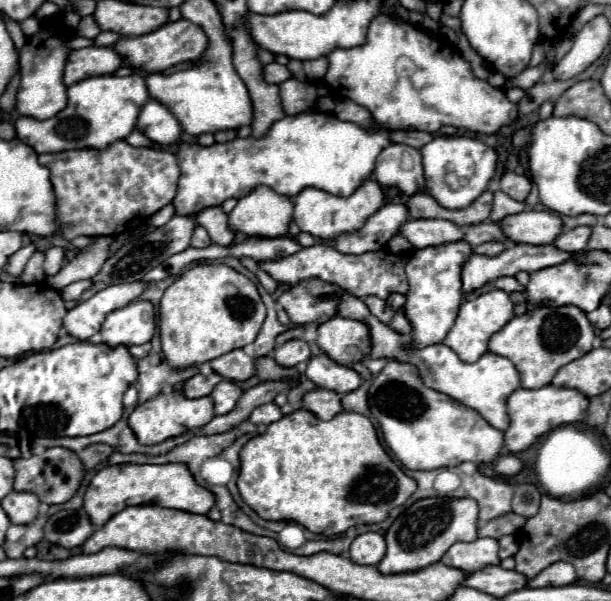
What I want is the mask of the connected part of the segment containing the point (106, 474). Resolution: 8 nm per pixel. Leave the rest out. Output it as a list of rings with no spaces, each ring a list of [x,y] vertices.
[[[108,465],[102,467],[86,487],[84,493],[84,511],[88,513],[94,527],[102,527],[112,515],[120,513],[130,505],[156,503],[168,509],[180,509],[188,513],[206,515],[214,505],[214,497],[210,491],[196,485],[194,477],[184,465]]]

